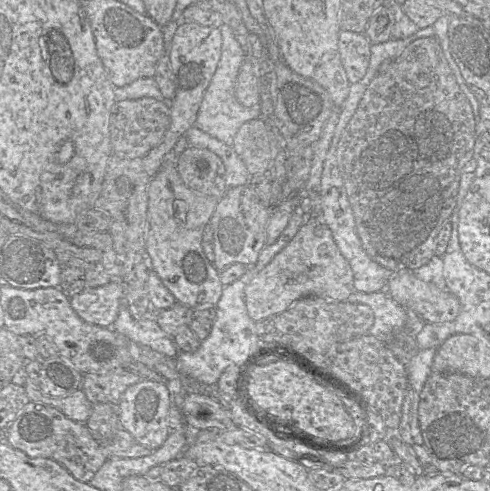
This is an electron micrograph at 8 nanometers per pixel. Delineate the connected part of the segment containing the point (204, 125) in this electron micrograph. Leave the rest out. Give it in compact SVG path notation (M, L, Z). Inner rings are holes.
M227 24L221 25L219 29L222 35L221 57L210 84L204 93L194 126L232 146L239 128L249 120L261 118L262 113L259 105L245 107L236 98L236 80L245 60L245 53Z

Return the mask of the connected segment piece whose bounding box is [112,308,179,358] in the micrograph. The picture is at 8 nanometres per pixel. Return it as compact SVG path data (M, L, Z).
M120 308L112 329L130 340L149 346L167 358L176 358L179 354L173 337L162 330L155 316L135 319L127 308Z

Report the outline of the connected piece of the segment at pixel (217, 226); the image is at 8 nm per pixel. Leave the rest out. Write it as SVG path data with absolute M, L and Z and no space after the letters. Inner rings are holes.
M250 185L229 187L226 194L218 200L210 219L214 236L215 259L213 265L222 271L233 263L254 265L262 249L267 245L266 228L271 208L263 204Z

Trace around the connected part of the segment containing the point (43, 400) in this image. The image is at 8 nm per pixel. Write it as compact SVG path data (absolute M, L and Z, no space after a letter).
M29 384L23 385L31 402L51 406L69 419L85 424L92 413L93 404L81 391L75 391L62 398L48 397Z

